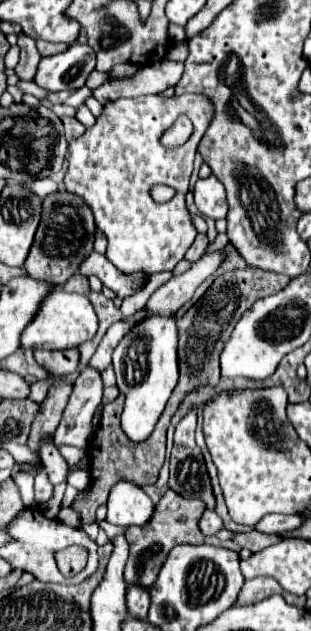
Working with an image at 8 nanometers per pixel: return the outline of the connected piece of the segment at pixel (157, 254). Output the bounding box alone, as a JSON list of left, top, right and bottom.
[65,94,215,276]

